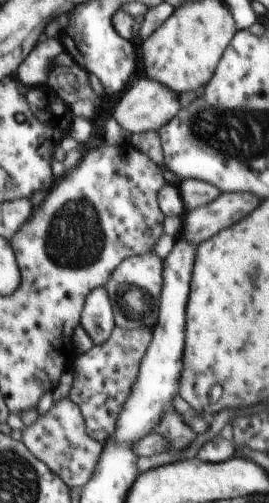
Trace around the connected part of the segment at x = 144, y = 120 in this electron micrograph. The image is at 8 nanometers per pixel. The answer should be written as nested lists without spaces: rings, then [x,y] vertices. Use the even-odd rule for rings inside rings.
[[[146,76],[141,77],[138,81],[134,79],[134,81],[135,83],[129,89],[125,89],[125,93],[121,95],[121,99],[113,109],[112,117],[125,131],[131,132],[132,135],[142,132],[157,132],[180,112],[182,106],[179,103],[179,94],[161,82],[157,82],[155,78]]]

